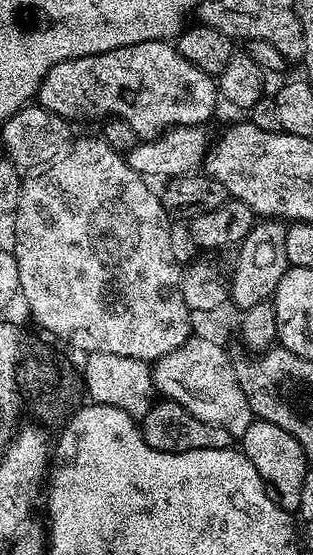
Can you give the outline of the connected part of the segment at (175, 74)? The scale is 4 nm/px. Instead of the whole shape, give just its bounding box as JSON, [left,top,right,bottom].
[35,41,218,140]

